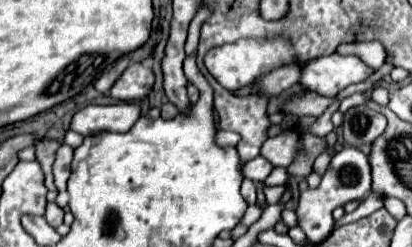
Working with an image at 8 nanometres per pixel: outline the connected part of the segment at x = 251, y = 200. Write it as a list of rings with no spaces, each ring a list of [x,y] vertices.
[[[243,179],[241,195],[243,195],[243,199],[245,199],[249,205],[255,205],[255,197],[257,197],[257,187],[255,187],[255,183],[249,181],[249,179]]]

